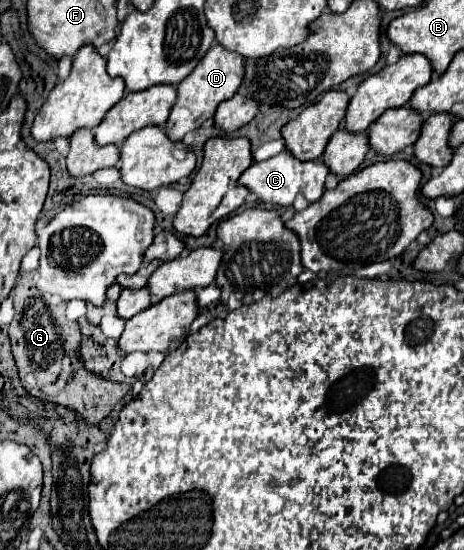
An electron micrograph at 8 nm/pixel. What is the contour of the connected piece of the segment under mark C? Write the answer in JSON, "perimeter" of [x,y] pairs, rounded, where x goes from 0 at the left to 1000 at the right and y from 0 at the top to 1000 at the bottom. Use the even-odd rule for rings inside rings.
{"perimeter":[[[603,276],[569,295],[547,295],[513,327],[513,338],[534,342],[552,353],[560,371],[595,371],[595,375],[629,375],[634,360],[651,353],[668,371],[681,367],[698,349],[698,324],[707,320],[707,305],[690,291],[647,295],[625,276]]]}

